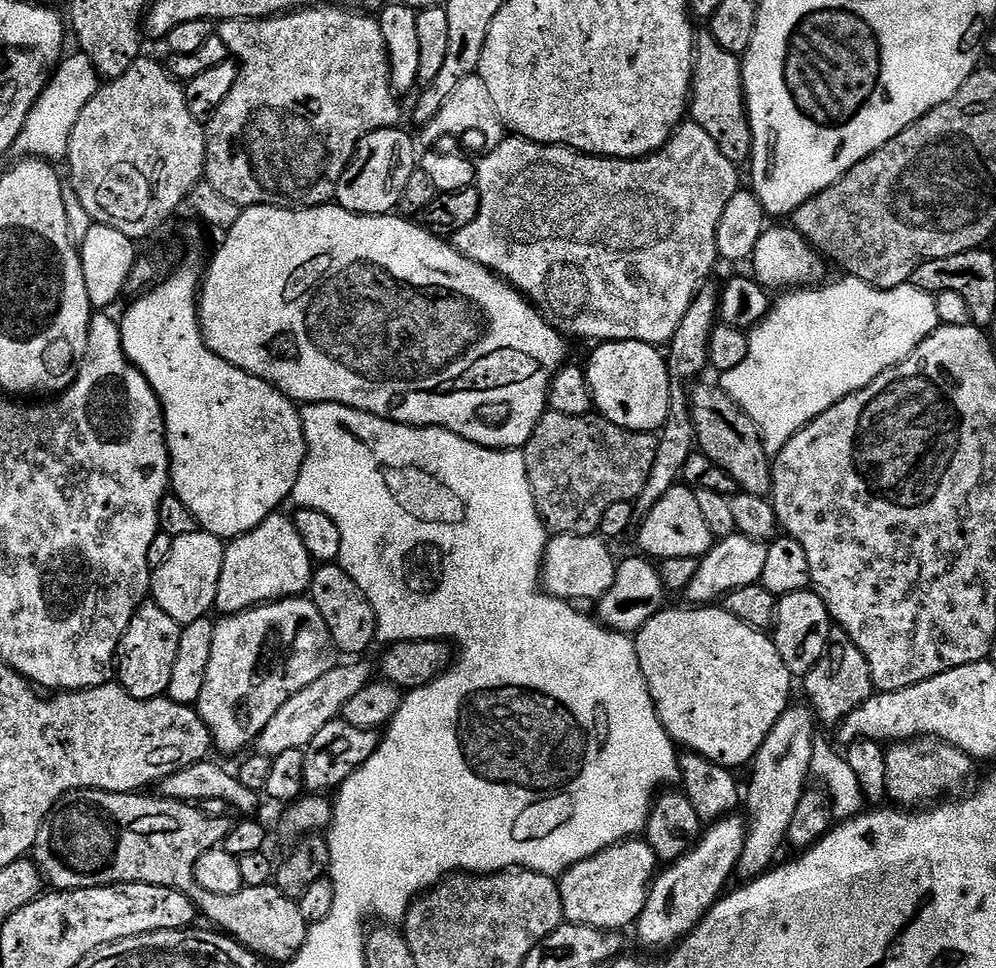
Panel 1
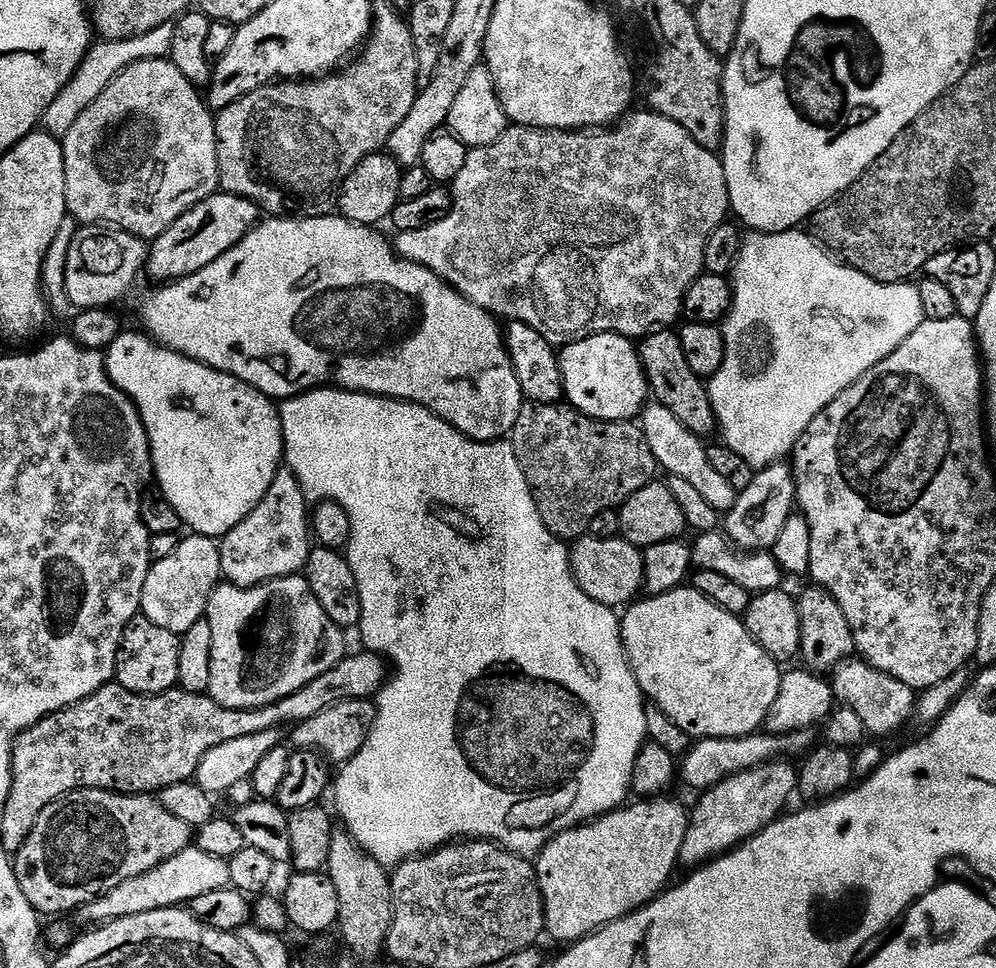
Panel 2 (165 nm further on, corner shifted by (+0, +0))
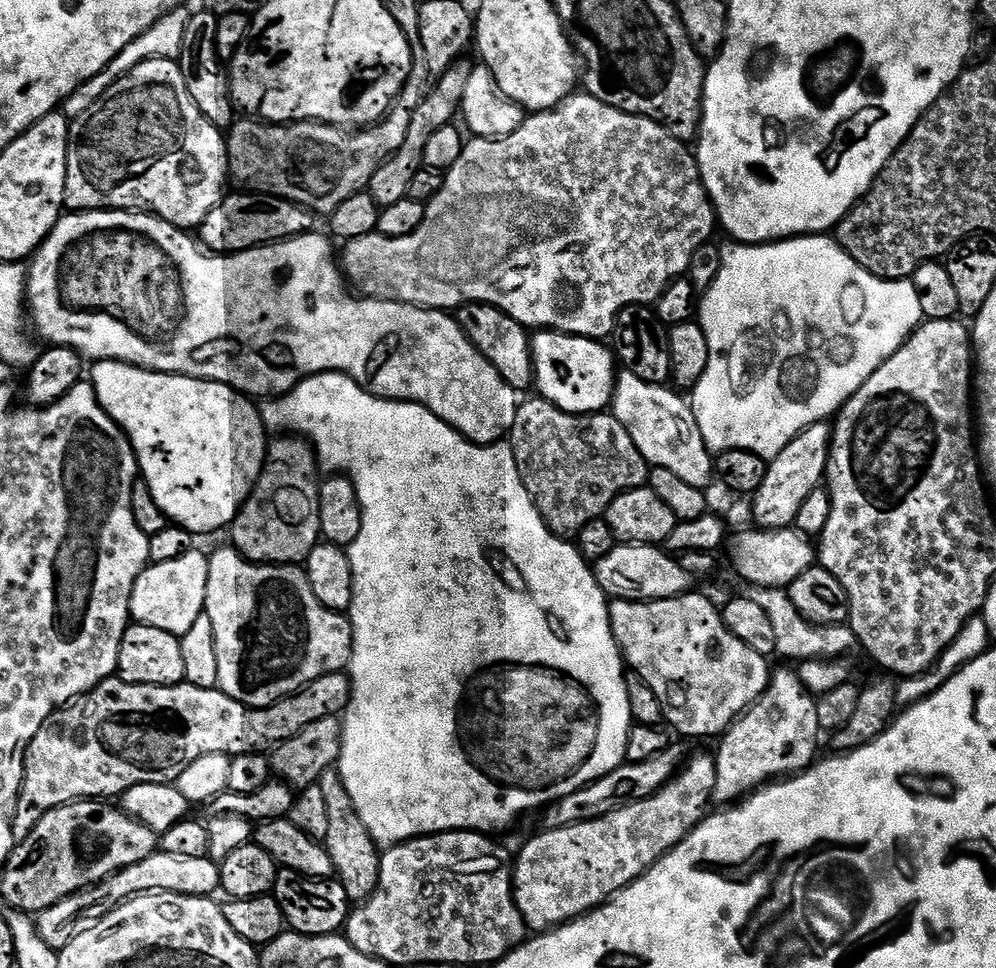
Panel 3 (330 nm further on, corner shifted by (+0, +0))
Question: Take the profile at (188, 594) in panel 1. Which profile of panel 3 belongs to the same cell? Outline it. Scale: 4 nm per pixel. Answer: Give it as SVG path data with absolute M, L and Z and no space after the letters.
M189 550L178 558L170 558L170 562L149 563L144 573L134 582L134 590L130 598L130 616L137 624L154 626L158 630L166 630L166 634L185 636L198 622L198 618L204 615L204 603L206 602L206 582L210 578L208 569L208 556L205 553Z

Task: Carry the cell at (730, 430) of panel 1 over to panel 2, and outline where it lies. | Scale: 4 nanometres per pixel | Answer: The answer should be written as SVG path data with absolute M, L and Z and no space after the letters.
M672 330L652 332L639 341L638 351L651 399L666 406L666 410L670 410L670 414L696 436L708 438L712 431L715 433L718 421L708 397L708 384L687 365L679 335Z

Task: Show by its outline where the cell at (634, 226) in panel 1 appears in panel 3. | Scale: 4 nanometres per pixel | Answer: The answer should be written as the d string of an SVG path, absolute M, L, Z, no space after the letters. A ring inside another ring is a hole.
M573 94L556 108L529 115L522 126L518 126L518 130L514 130L514 134L509 136L502 136L498 140L469 139L460 160L443 173L443 178L444 185L438 190L436 197L427 201L422 226L418 226L414 234L390 238L374 231L362 238L345 241L344 252L340 254L341 271L345 279L358 288L356 290L361 295L369 299L397 300L419 308L448 306L444 304L451 300L456 300L457 305L492 304L529 330L537 327L536 312L544 312L548 308L547 327L551 331L566 332L570 336L589 336L592 340L603 341L613 335L616 316L624 307L630 307L631 304L655 305L656 299L664 293L668 285L687 273L690 258L694 258L694 250L709 243L713 239L712 231L717 231L718 228L716 209L712 207L712 199L708 197L708 191L700 177L693 149L685 141L670 135L658 122L611 108L587 94ZM508 187L512 187L512 196L516 200L504 200L500 188Z

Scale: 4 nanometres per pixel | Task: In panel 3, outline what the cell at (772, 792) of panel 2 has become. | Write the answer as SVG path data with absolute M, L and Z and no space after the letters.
M780 668L771 673L764 693L719 737L712 795L717 805L735 805L777 778L805 771L817 759L816 743L822 729L818 726L816 701L800 680L799 671Z

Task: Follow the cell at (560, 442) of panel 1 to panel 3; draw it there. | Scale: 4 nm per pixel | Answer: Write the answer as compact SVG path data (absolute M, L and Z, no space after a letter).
M535 399L528 400L525 404L523 401L516 409L510 433L514 462L548 529L561 538L576 538L587 523L607 513L614 498L618 498L623 492L645 487L650 465L646 458L642 458L642 450L638 450L625 426L607 411L579 416L554 406L549 400Z

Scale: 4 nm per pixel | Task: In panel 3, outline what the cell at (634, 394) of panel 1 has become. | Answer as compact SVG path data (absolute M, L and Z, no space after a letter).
M551 330L537 331L532 336L532 364L536 368L534 388L543 399L570 414L590 416L593 412L603 412L612 403L618 375L618 360L607 343L592 340L589 336L570 336L566 332Z

